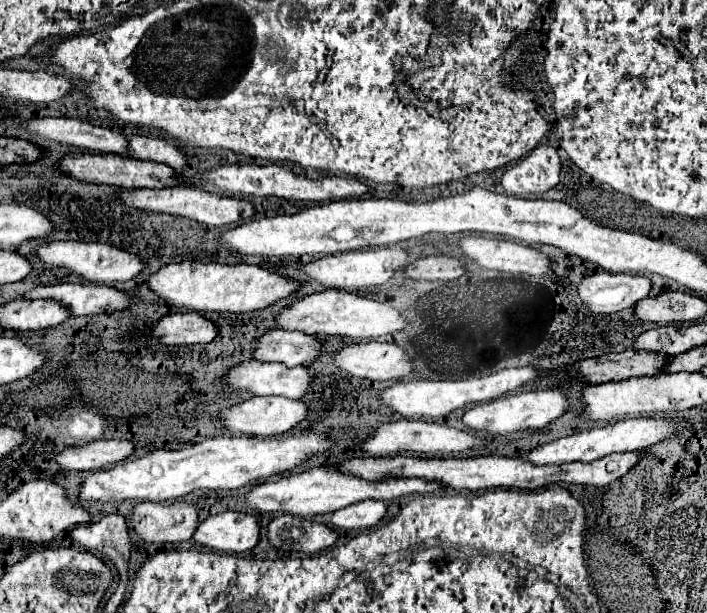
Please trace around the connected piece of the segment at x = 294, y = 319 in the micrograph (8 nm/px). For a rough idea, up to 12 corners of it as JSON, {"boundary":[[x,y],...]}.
{"boundary":[[343,291],[301,297],[281,329],[357,341],[403,331],[389,303]]}

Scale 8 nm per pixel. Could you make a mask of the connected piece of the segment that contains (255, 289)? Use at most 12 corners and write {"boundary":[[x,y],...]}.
{"boundary":[[171,263],[149,279],[173,307],[265,309],[301,281],[253,265]]}

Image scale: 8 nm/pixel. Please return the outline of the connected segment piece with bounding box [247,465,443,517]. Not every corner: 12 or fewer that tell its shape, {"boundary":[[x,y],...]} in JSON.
{"boundary":[[313,467],[267,481],[249,511],[329,515],[365,499],[435,493],[419,477],[359,479]]}

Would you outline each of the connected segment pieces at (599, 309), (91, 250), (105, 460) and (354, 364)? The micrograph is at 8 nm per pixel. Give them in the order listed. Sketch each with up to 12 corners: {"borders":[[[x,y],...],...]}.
{"borders":[[[595,273],[579,297],[595,313],[617,313],[649,297],[651,279]],[[53,241],[41,261],[91,283],[129,281],[147,263],[109,243]],[[93,441],[69,447],[57,463],[75,471],[97,471],[133,455],[131,441]],[[395,343],[343,347],[335,363],[371,381],[401,381],[411,357]]]}

